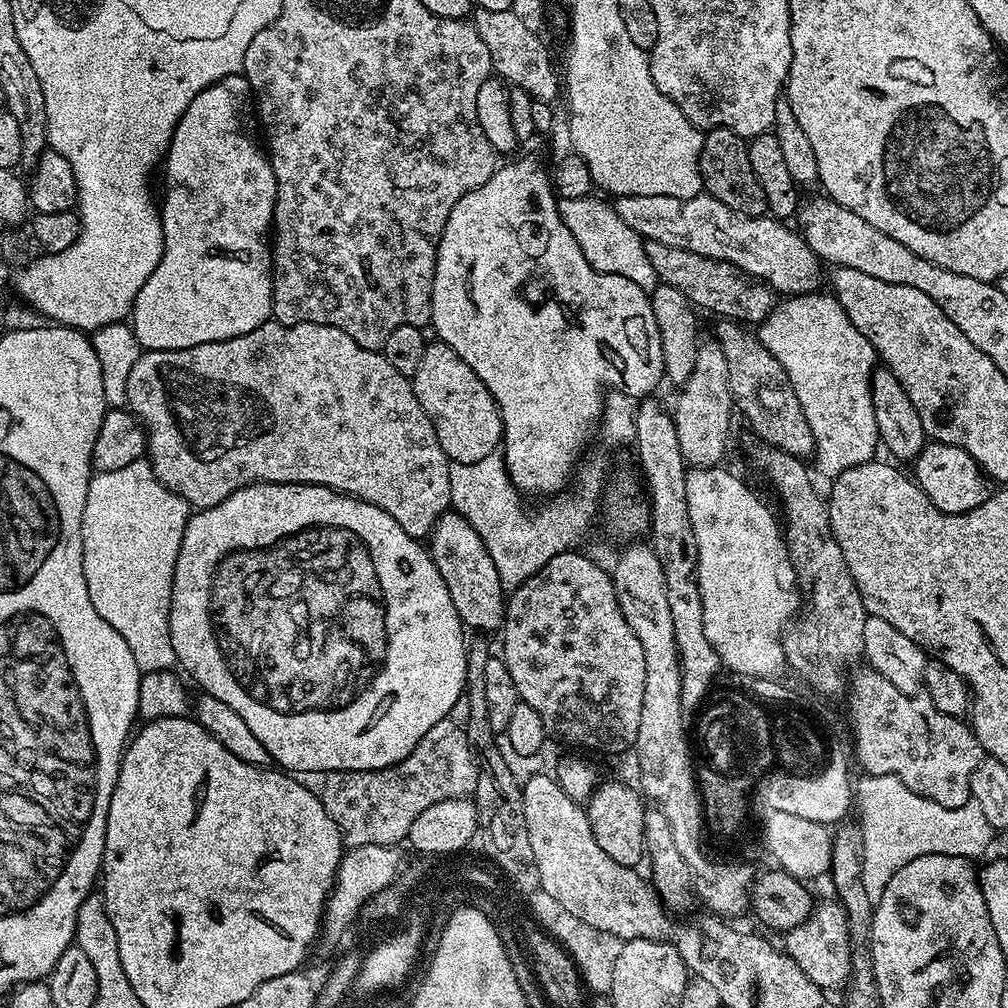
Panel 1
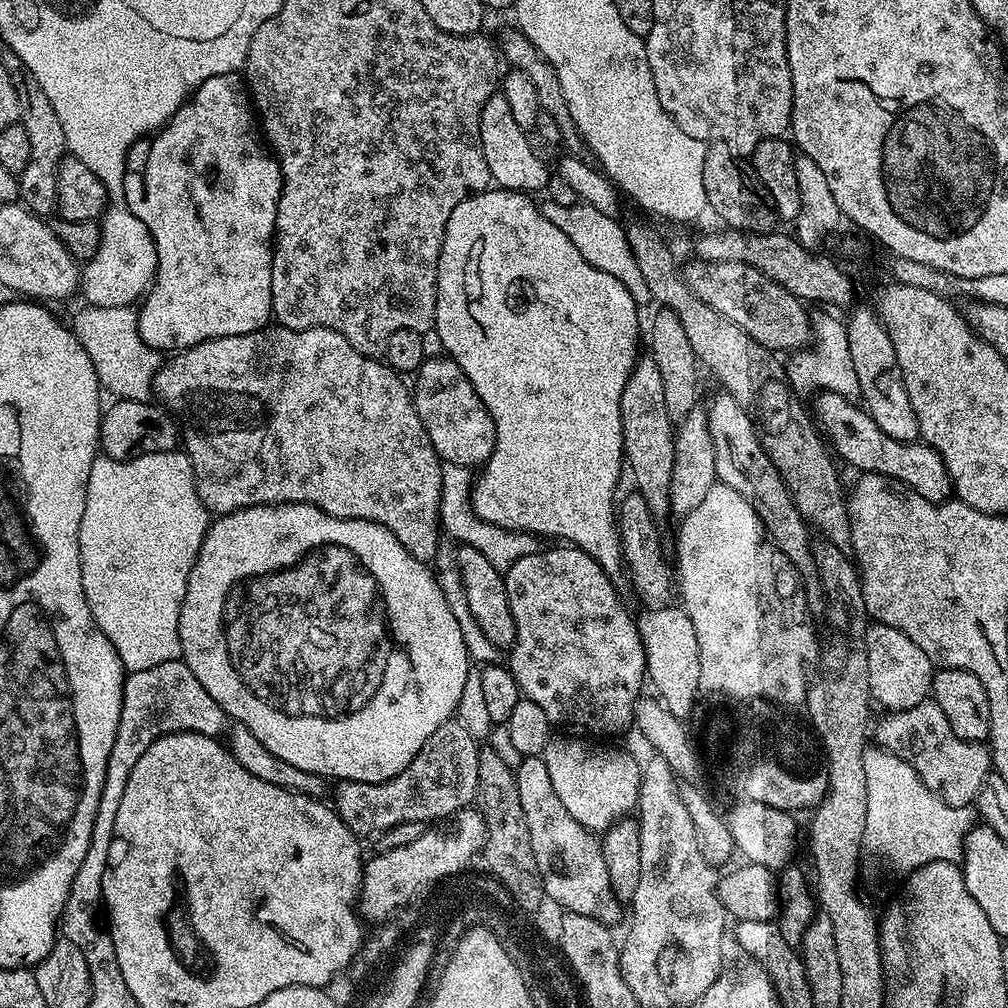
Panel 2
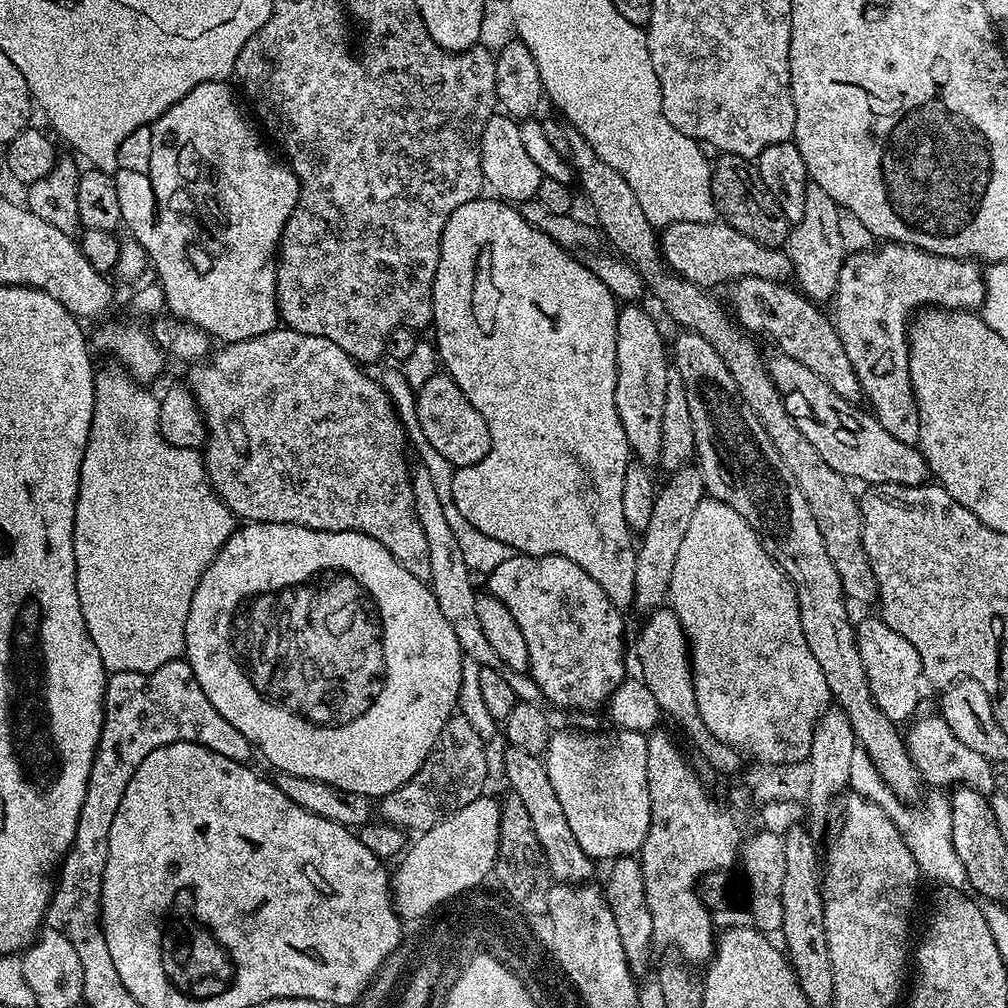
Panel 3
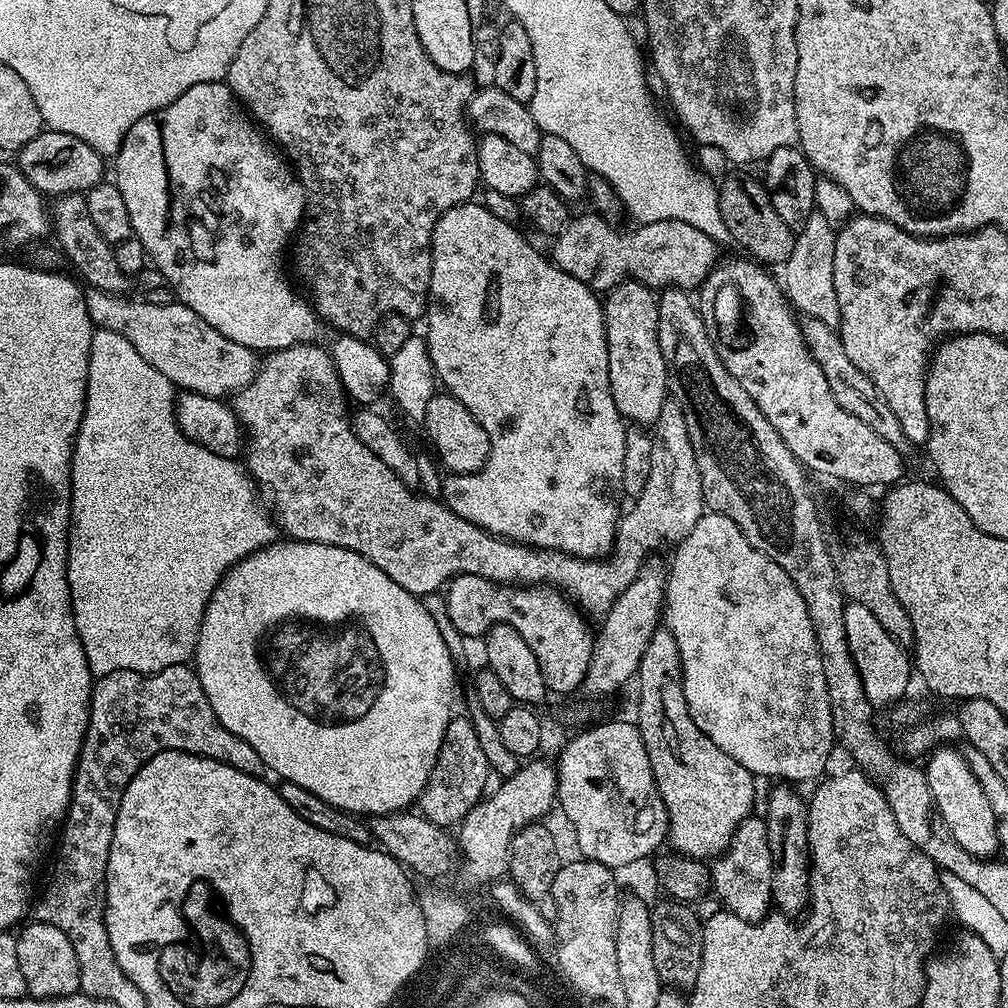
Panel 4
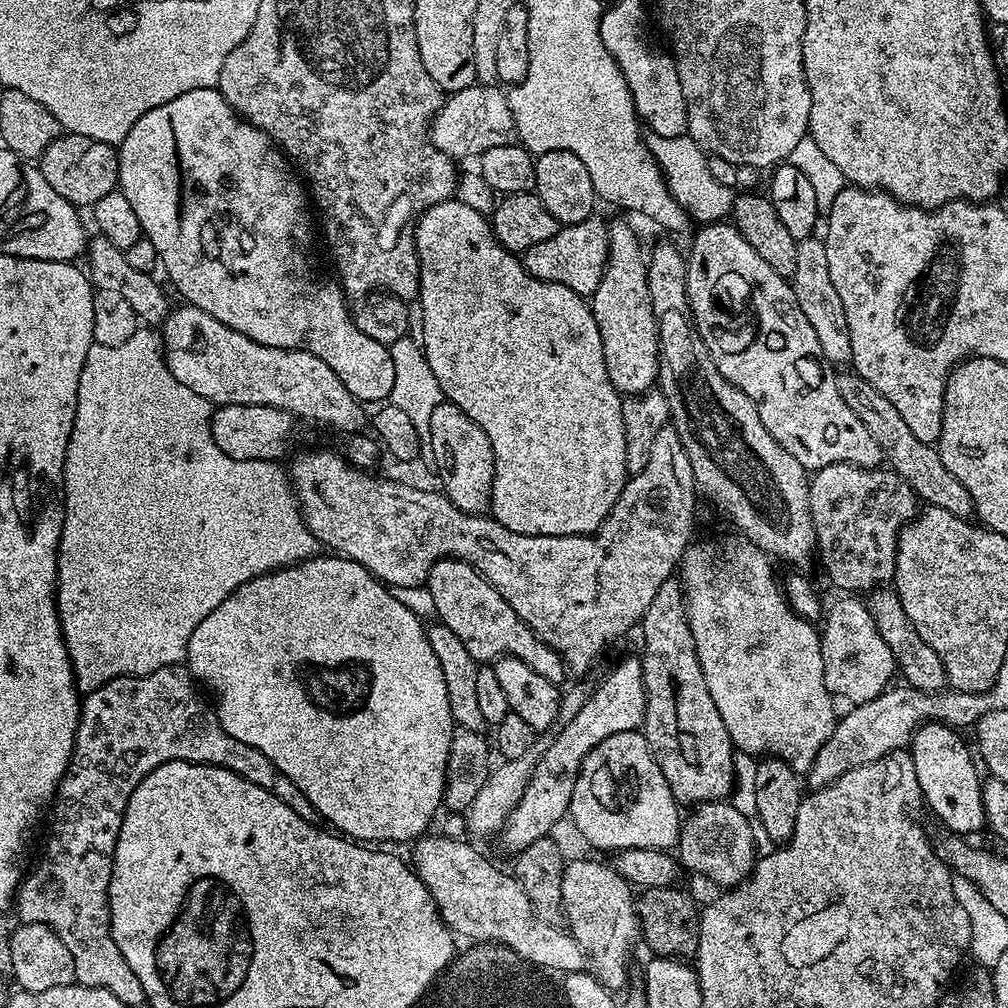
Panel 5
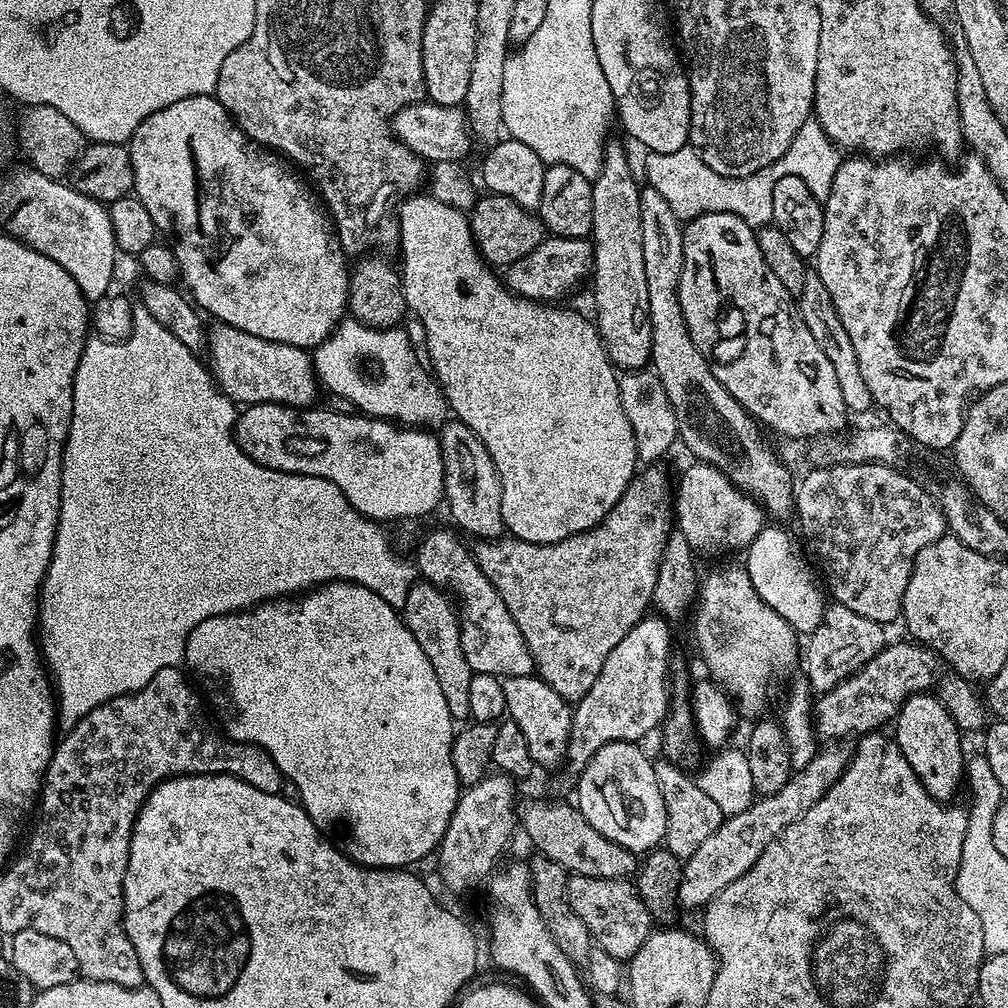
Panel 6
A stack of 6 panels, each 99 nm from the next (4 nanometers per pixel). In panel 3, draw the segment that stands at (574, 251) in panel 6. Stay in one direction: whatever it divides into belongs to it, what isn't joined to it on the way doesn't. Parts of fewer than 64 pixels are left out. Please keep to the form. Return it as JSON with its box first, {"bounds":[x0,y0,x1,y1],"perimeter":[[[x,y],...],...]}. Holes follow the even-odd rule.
{"bounds":[659,220,793,290],"perimeter":[[[716,220],[674,222],[659,233],[659,248],[663,263],[673,273],[705,290],[712,290],[715,284],[727,285],[742,276],[766,278],[775,284],[793,279],[792,263],[783,247],[762,246],[754,238],[746,238],[746,234]]]}

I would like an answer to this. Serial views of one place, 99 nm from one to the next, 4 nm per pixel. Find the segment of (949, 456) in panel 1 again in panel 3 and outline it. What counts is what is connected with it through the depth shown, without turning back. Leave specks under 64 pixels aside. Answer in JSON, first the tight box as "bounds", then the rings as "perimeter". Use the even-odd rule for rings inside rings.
{"bounds":[767,354,929,488],"perimeter":[[[783,354],[769,359],[767,368],[773,384],[783,396],[785,410],[789,412],[794,426],[818,450],[826,465],[838,470],[838,474],[853,481],[861,480],[864,486],[901,484],[918,488],[929,479],[928,464],[917,445],[890,438],[890,433],[882,430],[871,411],[856,408],[860,406],[834,394],[834,390],[830,390],[814,370],[806,370],[802,362],[794,362],[794,358]]]}

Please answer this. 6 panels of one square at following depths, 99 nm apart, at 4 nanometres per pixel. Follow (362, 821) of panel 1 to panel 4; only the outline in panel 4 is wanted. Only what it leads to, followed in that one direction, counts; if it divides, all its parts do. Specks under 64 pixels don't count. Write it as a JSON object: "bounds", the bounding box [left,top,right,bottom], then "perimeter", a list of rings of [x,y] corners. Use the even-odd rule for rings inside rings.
{"bounds":[419,714,488,830],"perimeter":[[[464,714],[453,715],[452,720],[446,726],[446,734],[436,759],[436,765],[432,767],[430,778],[420,795],[419,815],[445,830],[451,829],[451,824],[459,825],[464,815],[475,804],[479,804],[485,795],[488,770],[486,754],[482,751],[482,745],[478,743],[478,734],[474,734],[471,720]]]}

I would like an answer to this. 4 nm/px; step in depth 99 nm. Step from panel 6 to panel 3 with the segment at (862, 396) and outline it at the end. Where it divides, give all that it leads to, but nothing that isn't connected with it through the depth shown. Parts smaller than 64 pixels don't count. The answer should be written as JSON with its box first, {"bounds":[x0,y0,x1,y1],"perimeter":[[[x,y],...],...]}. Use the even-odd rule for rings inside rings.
{"bounds":[786,182,846,301],"perimeter":[[[809,182],[806,186],[806,207],[800,224],[791,225],[786,251],[792,263],[794,284],[809,300],[831,301],[836,295],[838,274],[842,270],[846,253],[838,230],[838,214],[842,209],[822,190],[822,186]]]}

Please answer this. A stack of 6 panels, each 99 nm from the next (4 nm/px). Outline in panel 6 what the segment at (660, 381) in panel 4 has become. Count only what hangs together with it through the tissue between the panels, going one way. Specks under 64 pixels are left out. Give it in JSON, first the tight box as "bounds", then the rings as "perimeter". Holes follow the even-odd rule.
{"bounds":[591,143,652,370],"perimeter":[[[605,143],[604,161],[596,179],[591,181],[593,190],[592,243],[592,300],[596,303],[594,323],[600,334],[608,358],[620,370],[640,370],[652,359],[652,323],[650,298],[646,294],[646,265],[642,259],[642,210],[640,209],[641,185],[632,177],[632,164],[620,144]]]}

